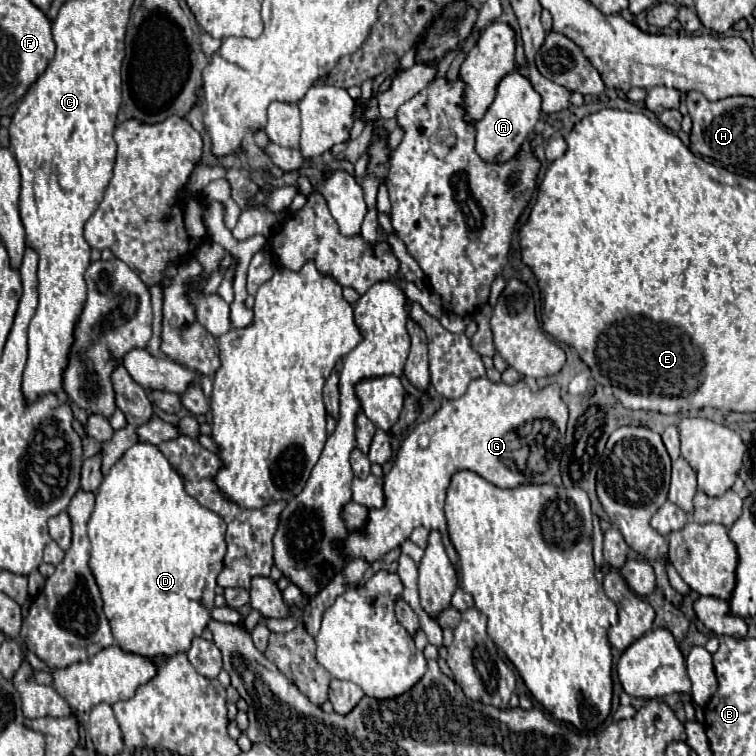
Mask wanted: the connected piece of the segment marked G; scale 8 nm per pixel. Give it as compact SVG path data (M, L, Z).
M477 378L469 384L465 396L457 400L445 400L441 408L423 424L415 426L415 430L403 440L395 464L391 472L385 476L385 506L381 510L371 510L369 520L363 532L351 532L345 540L345 556L365 558L367 562L375 562L383 558L389 550L401 546L413 532L413 528L427 526L429 530L439 530L443 537L446 553L456 570L459 569L458 557L452 546L445 517L445 498L451 476L459 470L471 470L483 476L487 482L499 488L517 488L521 484L549 484L553 476L559 472L559 460L565 444L567 428L567 406L559 396L559 386L549 384L539 392L531 392L525 382L509 386L505 382L491 382L487 378Z

